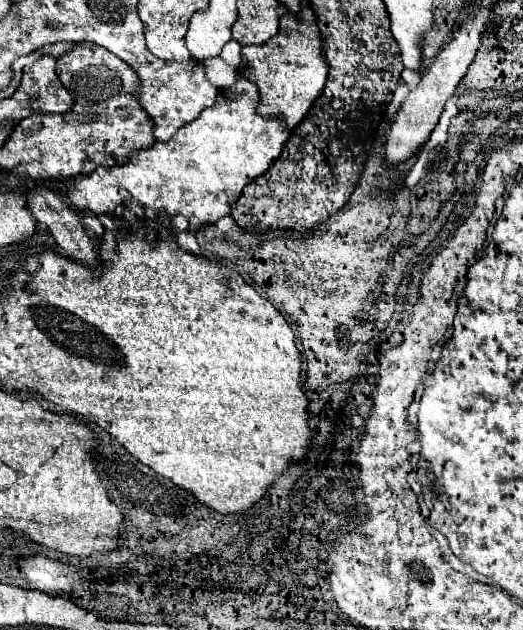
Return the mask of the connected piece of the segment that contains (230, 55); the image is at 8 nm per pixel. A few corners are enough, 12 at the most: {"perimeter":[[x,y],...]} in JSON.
{"perimeter":[[236,41],[224,45],[218,57],[228,65],[240,65],[240,47]]}

